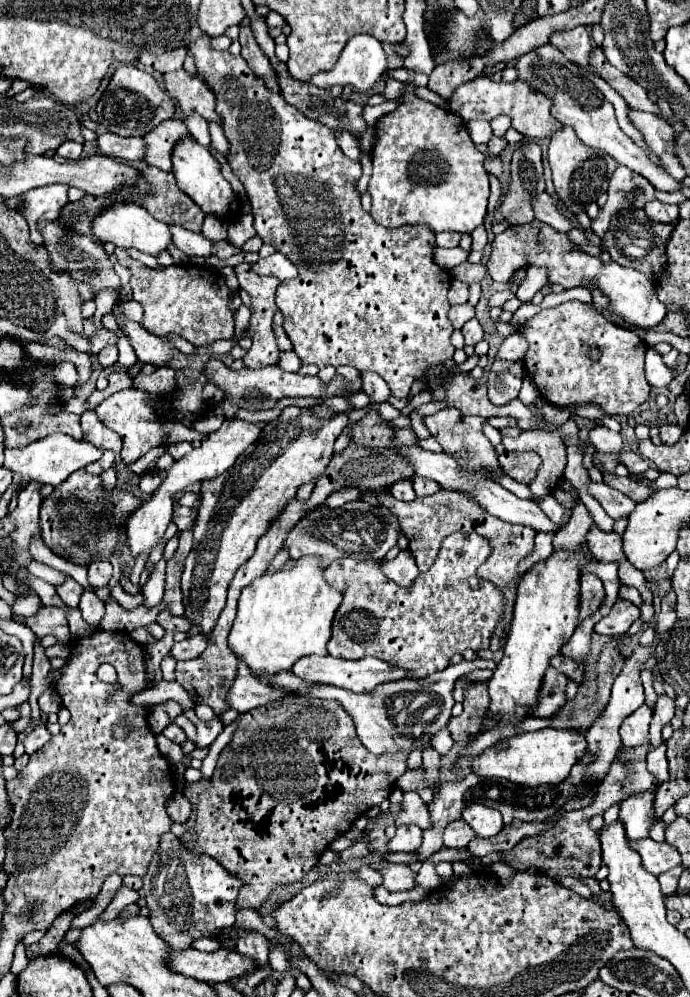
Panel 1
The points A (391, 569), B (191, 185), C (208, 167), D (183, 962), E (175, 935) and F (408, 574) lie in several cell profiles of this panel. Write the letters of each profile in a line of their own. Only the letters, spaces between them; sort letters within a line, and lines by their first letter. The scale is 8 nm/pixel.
A F
B C
D
E

